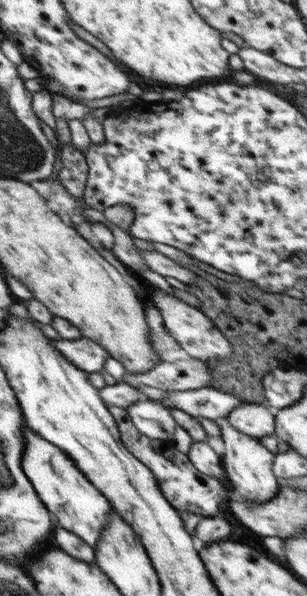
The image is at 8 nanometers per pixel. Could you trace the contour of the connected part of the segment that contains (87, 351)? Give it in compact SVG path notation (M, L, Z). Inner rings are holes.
M77 338L74 340L51 340L56 346L56 351L70 361L74 367L88 373L100 372L104 369L104 362L110 359L108 351L97 344L93 339Z

